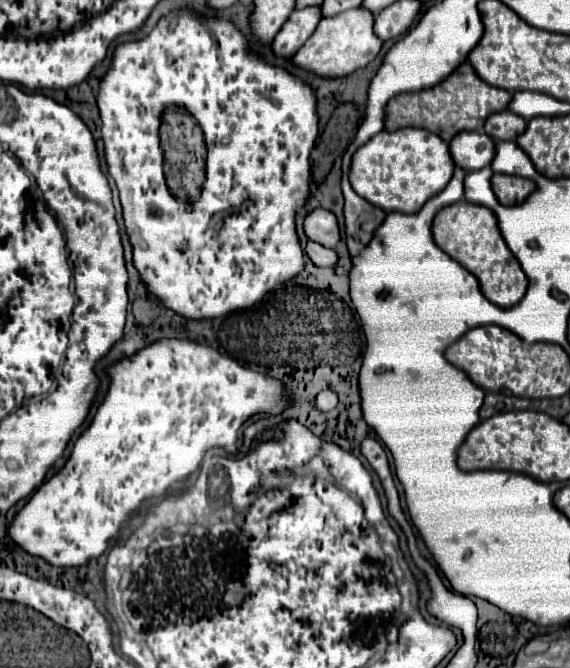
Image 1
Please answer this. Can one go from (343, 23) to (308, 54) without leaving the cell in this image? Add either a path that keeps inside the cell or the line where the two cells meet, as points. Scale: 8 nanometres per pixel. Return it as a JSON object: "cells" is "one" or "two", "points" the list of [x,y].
{"cells":"one","points":[[324,35]]}

